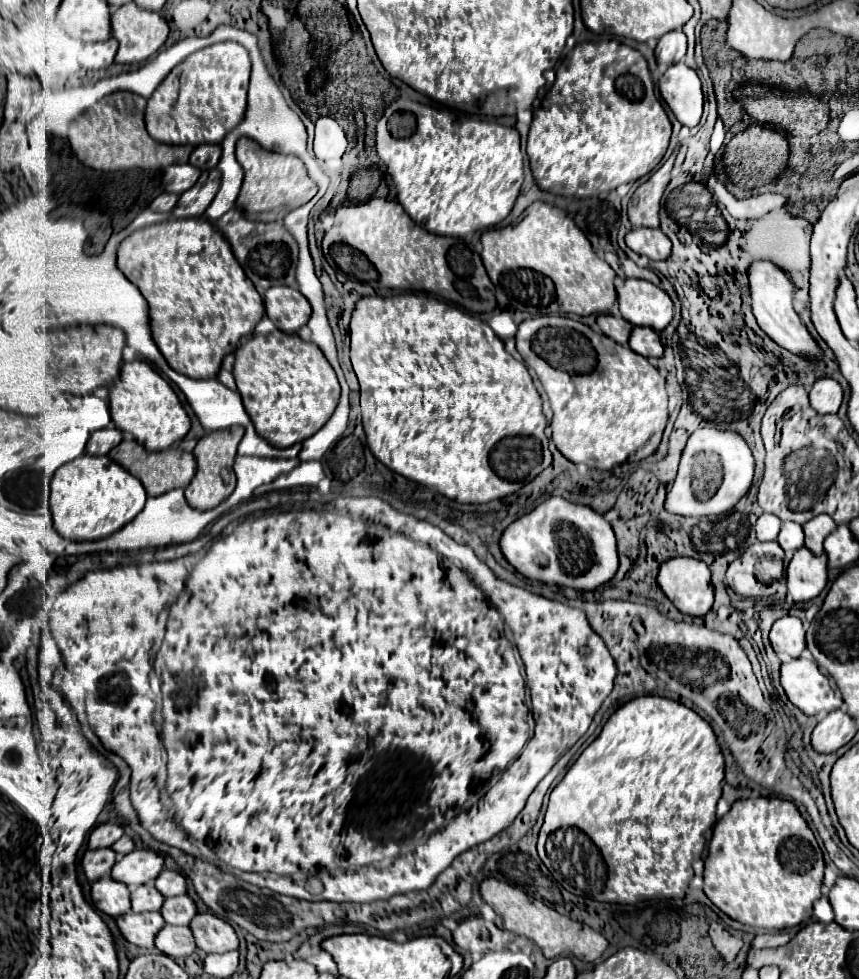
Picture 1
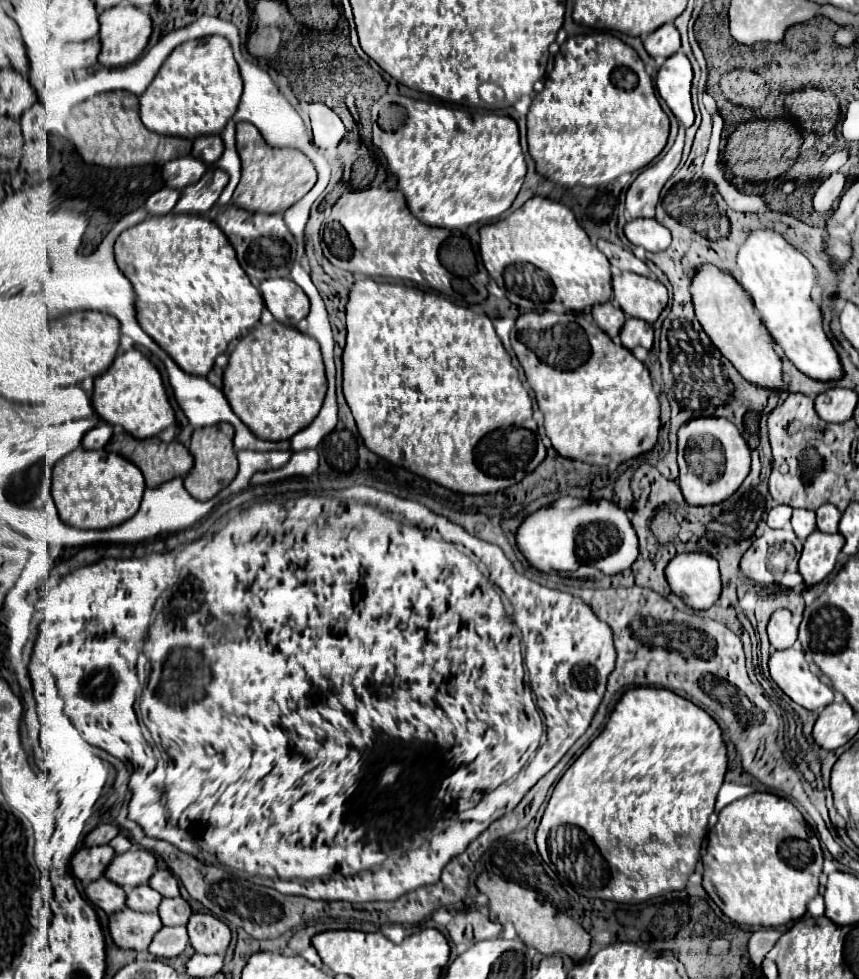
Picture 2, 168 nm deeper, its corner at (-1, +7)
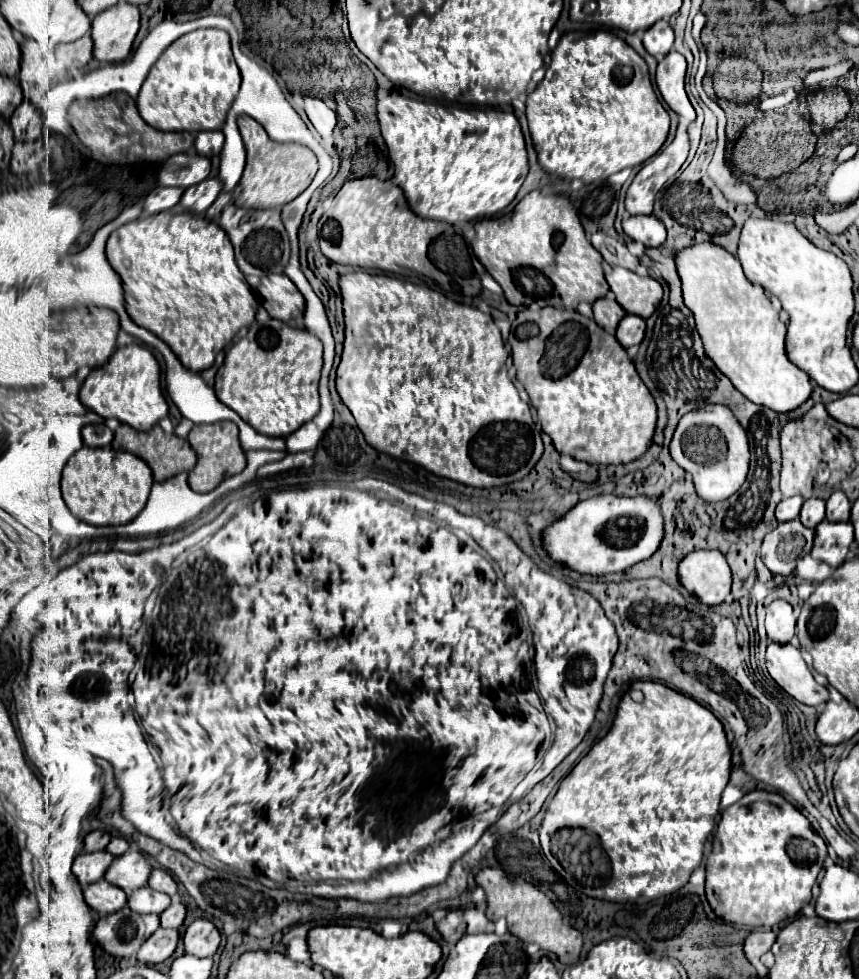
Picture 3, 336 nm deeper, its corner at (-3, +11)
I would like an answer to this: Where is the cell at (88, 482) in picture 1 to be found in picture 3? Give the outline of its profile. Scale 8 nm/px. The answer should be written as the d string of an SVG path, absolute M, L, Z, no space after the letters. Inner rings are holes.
M82 447L72 455L62 473L62 497L72 511L84 523L106 527L130 523L146 505L152 487L152 471L148 463L126 451L112 451L110 447L92 449Z

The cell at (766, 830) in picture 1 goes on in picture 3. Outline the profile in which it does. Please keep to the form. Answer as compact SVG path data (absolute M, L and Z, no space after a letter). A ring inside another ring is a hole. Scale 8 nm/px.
M750 791L722 813L712 841L712 853L706 861L706 899L716 917L724 921L748 927L772 927L774 923L798 915L798 911L812 899L812 887L824 859L824 839L812 831L810 821L792 803L778 793Z

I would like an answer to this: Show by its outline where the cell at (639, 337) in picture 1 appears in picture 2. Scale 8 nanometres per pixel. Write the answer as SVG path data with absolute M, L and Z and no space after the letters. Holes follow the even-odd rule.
M628 319L622 327L622 343L632 351L634 347L642 345L646 349L652 349L652 343L654 343L654 329L642 321L642 319Z

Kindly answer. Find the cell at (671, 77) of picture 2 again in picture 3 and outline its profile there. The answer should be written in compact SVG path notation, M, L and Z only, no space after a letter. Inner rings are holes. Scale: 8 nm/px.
M670 51L656 69L656 87L668 107L682 117L684 121L694 121L696 111L688 101L684 91L684 73L686 73L686 59L678 51Z

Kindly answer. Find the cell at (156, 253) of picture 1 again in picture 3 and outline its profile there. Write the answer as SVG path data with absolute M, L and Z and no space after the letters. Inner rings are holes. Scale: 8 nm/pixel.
M156 213L118 227L106 241L106 259L120 275L126 295L126 313L134 323L158 335L176 353L184 367L200 373L208 369L216 355L232 341L242 325L254 321L258 299L236 267L228 235L216 223L192 213Z

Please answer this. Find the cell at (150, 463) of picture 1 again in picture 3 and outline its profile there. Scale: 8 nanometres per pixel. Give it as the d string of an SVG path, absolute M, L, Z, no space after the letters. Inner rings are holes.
M118 425L118 429L114 431L114 441L112 441L114 449L120 449L120 451L130 451L134 455L138 455L140 459L144 459L152 473L154 473L154 481L164 481L164 479L170 479L182 471L190 471L194 465L196 465L196 453L194 449L190 447L190 443L186 439L180 439L176 435L166 435L160 425L154 425L150 431L136 431L128 425Z

